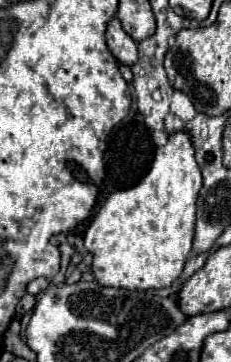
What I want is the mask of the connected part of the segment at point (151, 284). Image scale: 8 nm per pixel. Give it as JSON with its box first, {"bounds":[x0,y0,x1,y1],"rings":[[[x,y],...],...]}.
{"bounds":[83,130,202,290],"rings":[[[178,130],[168,136],[168,142],[164,146],[156,148],[152,168],[140,180],[140,184],[112,192],[86,229],[83,236],[84,247],[94,256],[92,274],[98,280],[98,284],[128,290],[168,288],[182,274],[184,264],[192,250],[196,228],[196,200],[200,188],[202,188],[202,172],[194,158],[192,136],[188,130]]]}

